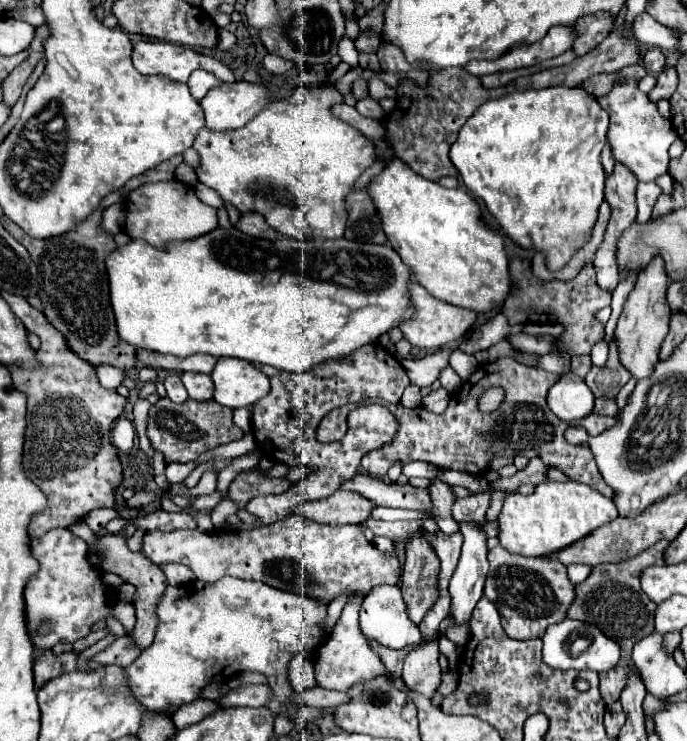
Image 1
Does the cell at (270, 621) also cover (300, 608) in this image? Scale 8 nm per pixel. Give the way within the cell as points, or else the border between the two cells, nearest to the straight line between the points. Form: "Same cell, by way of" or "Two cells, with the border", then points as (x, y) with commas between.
Same cell, by way of (285, 617)

